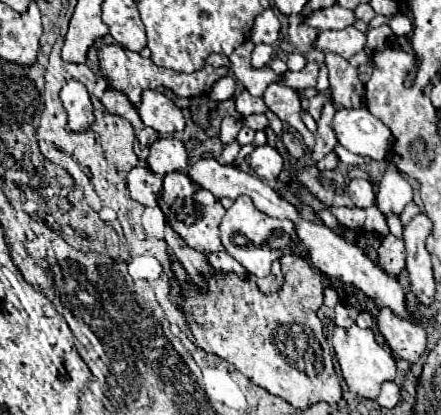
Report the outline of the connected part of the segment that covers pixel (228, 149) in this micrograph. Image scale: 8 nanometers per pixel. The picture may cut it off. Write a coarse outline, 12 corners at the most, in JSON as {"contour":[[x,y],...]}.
{"contour":[[237,140],[225,146],[217,158],[221,165],[236,159],[241,146]]}

